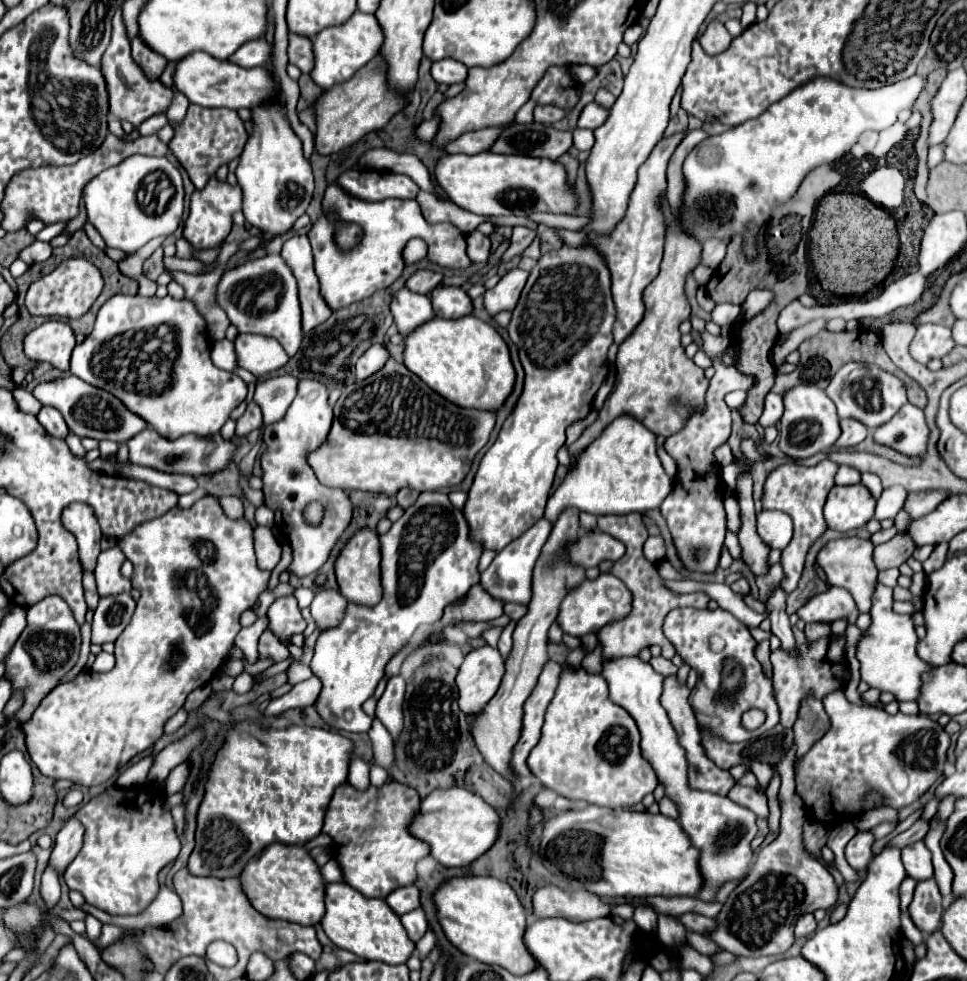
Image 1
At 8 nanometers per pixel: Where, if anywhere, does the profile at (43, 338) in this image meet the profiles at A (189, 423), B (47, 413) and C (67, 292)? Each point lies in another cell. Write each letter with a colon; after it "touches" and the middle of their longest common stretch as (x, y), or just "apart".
A: touches (70, 357)
B: apart
C: touches (56, 318)

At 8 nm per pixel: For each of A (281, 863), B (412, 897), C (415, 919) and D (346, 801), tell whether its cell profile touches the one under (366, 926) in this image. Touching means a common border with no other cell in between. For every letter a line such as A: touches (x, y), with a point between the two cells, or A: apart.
A: touches (324, 904)
B: touches (391, 908)
C: touches (406, 930)
D: touches (361, 892)

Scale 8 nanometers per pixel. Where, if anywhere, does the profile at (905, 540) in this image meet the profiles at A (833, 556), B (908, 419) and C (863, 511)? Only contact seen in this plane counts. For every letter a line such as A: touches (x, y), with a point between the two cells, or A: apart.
A: touches (873, 560)
B: apart
C: apart

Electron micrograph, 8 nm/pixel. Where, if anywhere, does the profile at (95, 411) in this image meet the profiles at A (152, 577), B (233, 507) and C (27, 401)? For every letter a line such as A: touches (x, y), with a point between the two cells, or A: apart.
A: apart
B: apart
C: touches (36, 398)

